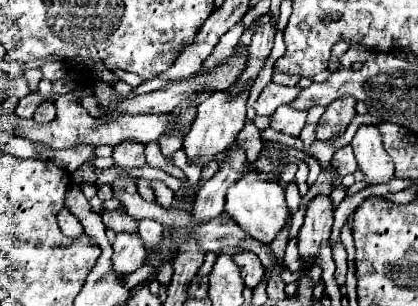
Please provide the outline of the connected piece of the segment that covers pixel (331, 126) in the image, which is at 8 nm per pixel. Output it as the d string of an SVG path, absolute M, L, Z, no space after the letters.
M351 95L339 97L335 99L327 111L323 113L323 117L319 119L319 129L317 129L317 139L321 141L329 141L331 137L339 137L345 133L347 125L351 123L351 119L357 115L355 113L355 99Z

